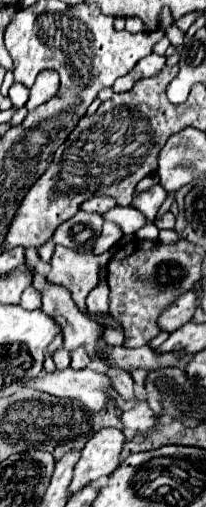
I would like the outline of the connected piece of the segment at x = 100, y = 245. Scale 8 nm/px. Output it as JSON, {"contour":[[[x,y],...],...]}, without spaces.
{"contour":[[[105,223],[103,225],[103,231],[101,231],[101,235],[99,235],[99,239],[97,239],[97,243],[93,245],[93,253],[95,255],[101,255],[101,253],[105,253],[105,251],[109,251],[115,243],[119,243],[119,239],[121,239],[121,229],[117,227],[117,225],[113,225],[113,223]]]}

